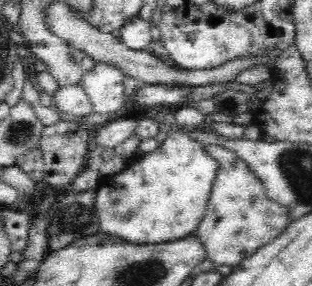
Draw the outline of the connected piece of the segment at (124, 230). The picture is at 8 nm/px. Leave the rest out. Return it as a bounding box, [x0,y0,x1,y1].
[94,117,218,245]

